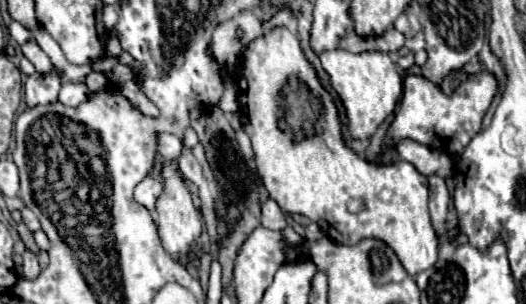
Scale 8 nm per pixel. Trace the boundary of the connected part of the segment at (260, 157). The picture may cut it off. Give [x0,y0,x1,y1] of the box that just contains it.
[239,27,439,277]

